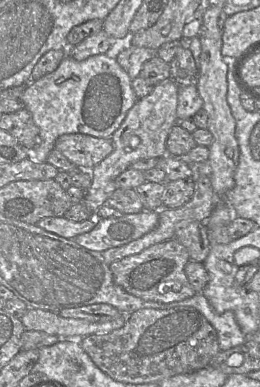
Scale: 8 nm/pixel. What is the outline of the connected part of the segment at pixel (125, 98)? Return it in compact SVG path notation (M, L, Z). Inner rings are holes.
M98 54L83 61L67 55L56 70L30 81L25 87L24 103L40 129L40 144L28 149L28 158L38 163L47 162L57 138L64 134L82 133L111 138L138 100L131 80L116 59Z

